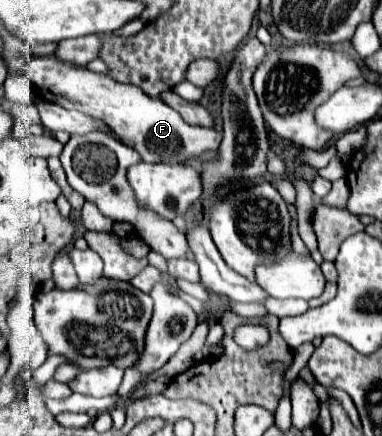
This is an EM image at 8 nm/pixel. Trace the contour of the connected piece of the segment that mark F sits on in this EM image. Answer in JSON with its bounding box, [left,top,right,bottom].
[24,55,222,163]

